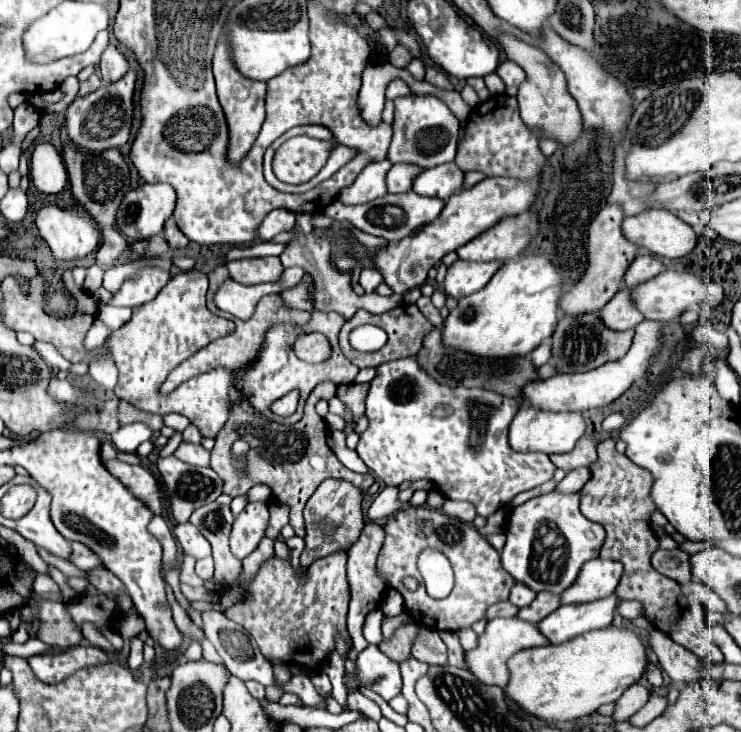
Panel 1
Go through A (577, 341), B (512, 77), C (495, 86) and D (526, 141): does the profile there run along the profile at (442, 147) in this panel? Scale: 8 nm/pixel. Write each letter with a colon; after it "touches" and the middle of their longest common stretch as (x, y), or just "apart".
A: apart
B: apart
C: apart
D: touches (457, 146)

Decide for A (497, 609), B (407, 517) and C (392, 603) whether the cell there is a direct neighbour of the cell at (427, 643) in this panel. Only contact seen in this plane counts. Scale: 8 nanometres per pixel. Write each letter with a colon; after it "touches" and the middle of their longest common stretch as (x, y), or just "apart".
A: apart
B: touches (430, 628)
C: apart

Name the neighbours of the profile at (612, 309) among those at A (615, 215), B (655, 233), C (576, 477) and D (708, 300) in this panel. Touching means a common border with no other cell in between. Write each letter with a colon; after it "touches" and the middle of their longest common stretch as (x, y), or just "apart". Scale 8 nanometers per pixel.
A: touches (610, 298)
B: apart
C: apart
D: touches (636, 305)

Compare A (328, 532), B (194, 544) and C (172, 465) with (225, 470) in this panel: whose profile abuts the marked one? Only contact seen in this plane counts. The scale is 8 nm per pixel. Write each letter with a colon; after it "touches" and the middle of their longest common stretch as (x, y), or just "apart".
A: touches (316, 489)
B: apart
C: touches (219, 477)

